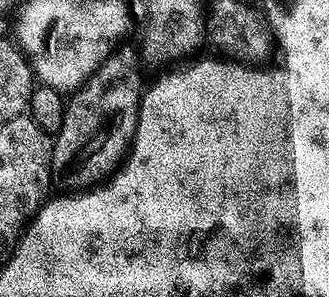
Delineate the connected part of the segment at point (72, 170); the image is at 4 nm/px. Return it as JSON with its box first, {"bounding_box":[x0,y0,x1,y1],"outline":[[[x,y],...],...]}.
{"bounding_box":[51,44,145,187],"outline":[[[120,44],[83,84],[65,101],[65,119],[61,131],[54,134],[51,146],[51,167],[56,178],[63,177],[67,187],[93,187],[113,173],[126,156],[135,137],[139,98],[143,96],[145,80],[139,74],[141,53],[131,45]]]}

